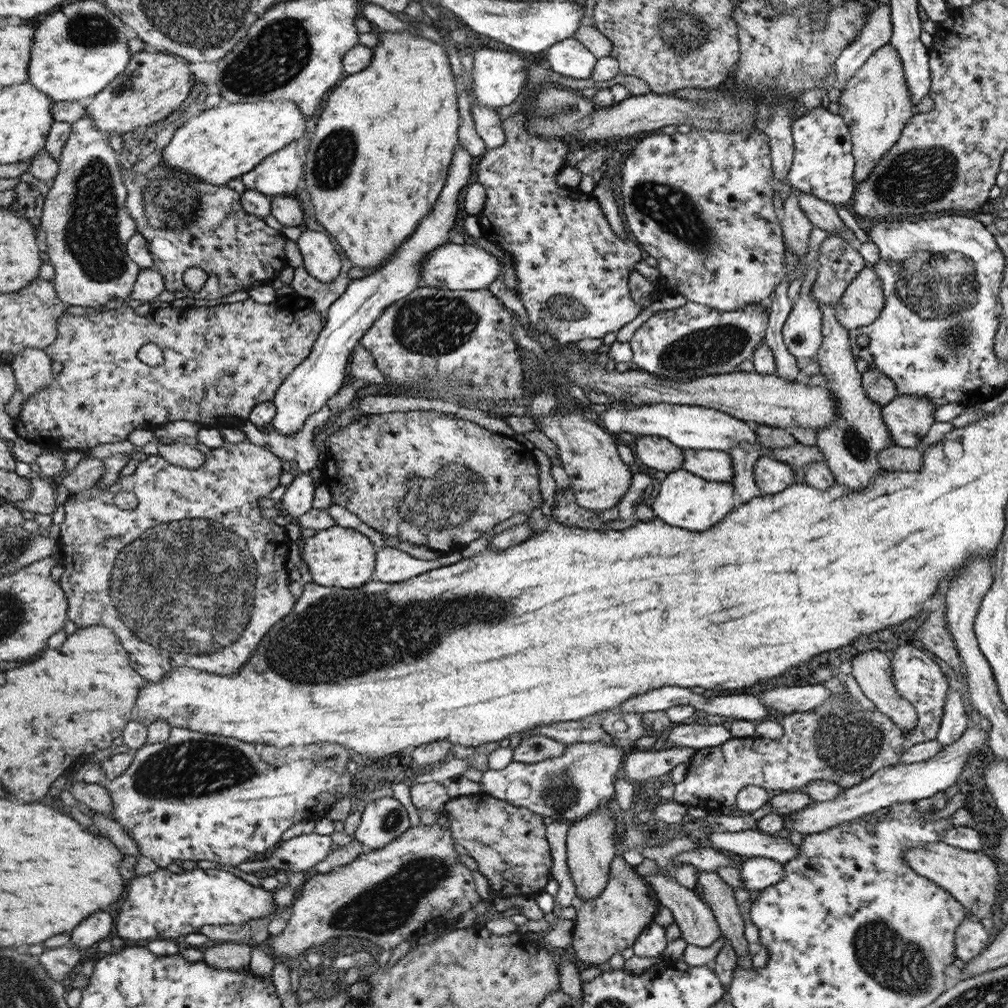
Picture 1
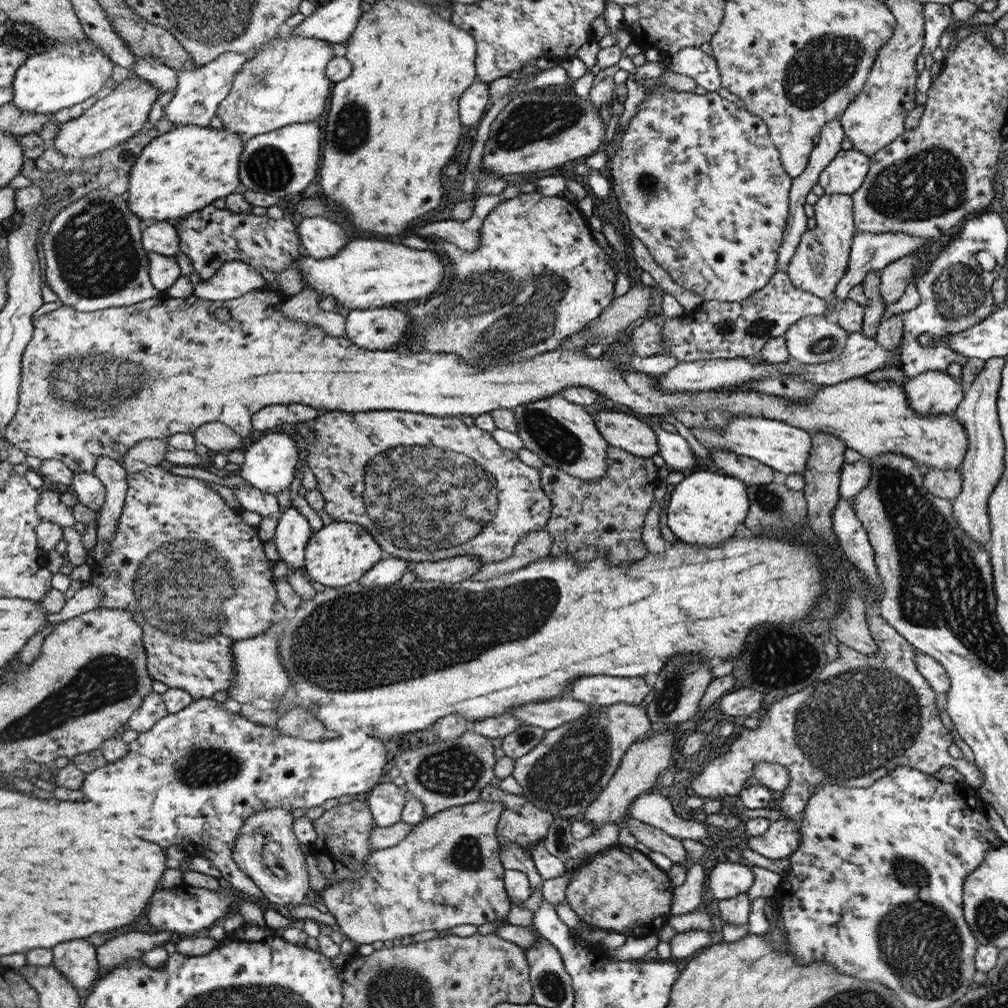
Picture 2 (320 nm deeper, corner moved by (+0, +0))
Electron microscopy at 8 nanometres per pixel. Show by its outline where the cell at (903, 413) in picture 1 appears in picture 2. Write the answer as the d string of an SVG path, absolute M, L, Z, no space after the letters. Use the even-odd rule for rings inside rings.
M926 371L904 383L908 404L924 415L954 412L966 392L963 384L947 371Z

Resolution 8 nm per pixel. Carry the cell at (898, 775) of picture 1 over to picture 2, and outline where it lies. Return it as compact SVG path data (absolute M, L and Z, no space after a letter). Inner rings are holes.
M800 816L794 819L780 818L771 822L768 831L761 836L751 837L748 849L766 858L788 858L800 846Z

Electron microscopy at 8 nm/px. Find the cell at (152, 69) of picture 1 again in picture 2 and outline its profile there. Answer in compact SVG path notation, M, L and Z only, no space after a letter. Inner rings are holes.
M133 75L123 80L114 90L104 92L100 98L77 119L59 124L58 134L49 143L65 156L85 159L102 151L108 151L125 140L132 139L138 130L148 122L148 112L160 94L149 80Z

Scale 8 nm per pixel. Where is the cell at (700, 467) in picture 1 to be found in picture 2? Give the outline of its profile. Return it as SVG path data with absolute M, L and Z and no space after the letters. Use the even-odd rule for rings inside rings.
M652 422L650 426L657 433L658 444L660 445L660 452L658 453L662 456L666 466L670 466L676 471L694 469L696 455L680 433L663 430L660 423L656 424L656 422Z

